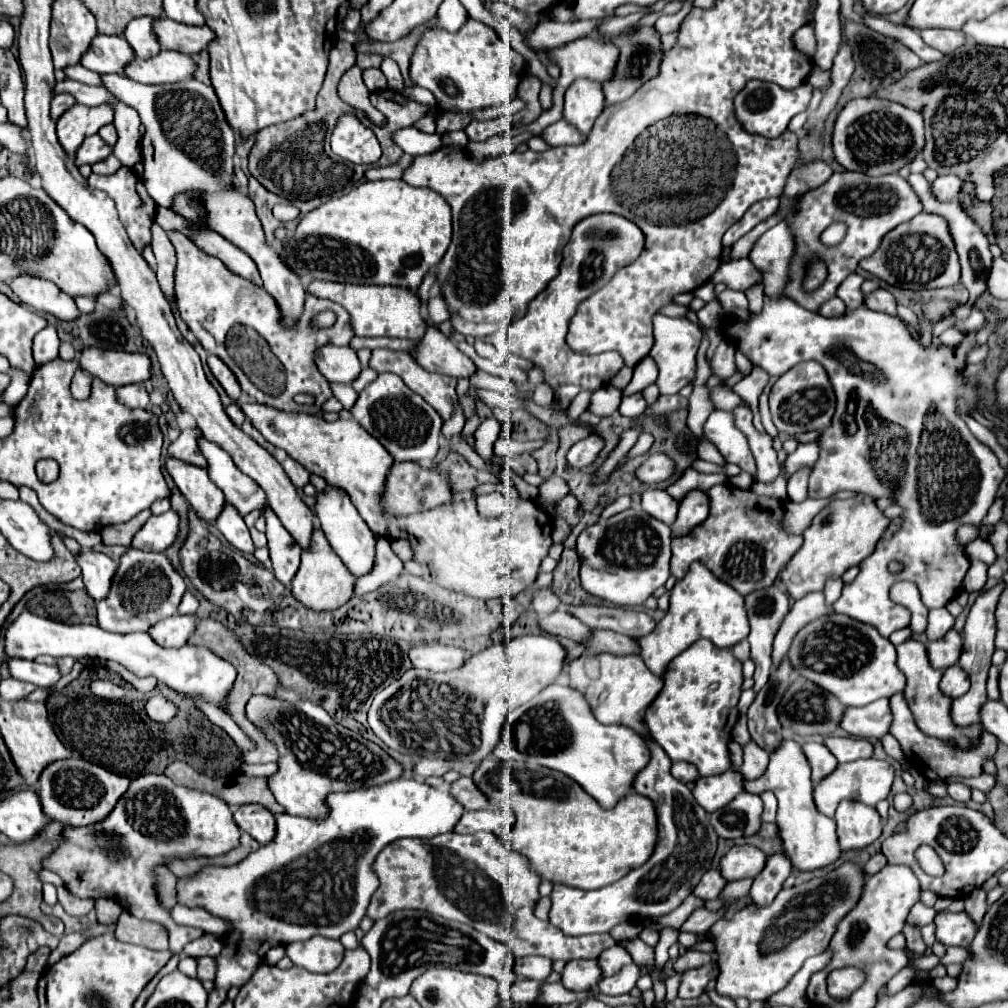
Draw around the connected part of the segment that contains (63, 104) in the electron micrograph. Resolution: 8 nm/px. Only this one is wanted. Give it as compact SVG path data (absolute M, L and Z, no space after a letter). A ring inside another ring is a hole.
M61 94L61 96L53 96L53 100L51 100L51 118L53 120L57 120L67 108L71 108L75 104L75 100L73 100L73 96L69 96L69 94Z

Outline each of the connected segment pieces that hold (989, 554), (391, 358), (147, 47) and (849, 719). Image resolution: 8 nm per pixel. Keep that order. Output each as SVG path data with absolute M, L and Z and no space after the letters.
M980 537L973 540L973 542L969 542L969 544L966 545L966 553L971 561L980 560L989 566L992 565L997 558L996 553L993 551L993 546Z
M373 350L369 366L377 372L393 372L403 378L403 382L423 396L443 420L449 420L457 408L457 378L425 372L407 352L393 350Z
M143 16L143 18L129 22L129 26L125 28L123 36L133 48L137 58L151 58L159 52L159 44L157 44L157 40L153 40L151 22L153 22L153 18Z
M881 698L863 708L845 708L841 718L841 728L851 736L859 738L881 738L889 732L891 724L889 700Z

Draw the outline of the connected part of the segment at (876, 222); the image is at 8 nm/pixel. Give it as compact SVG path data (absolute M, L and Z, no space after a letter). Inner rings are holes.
M835 172L825 184L803 194L785 216L785 222L789 224L789 228L793 232L795 250L793 250L793 256L789 262L789 280L783 288L783 294L787 298L791 298L793 302L797 302L799 306L803 306L805 310L817 312L817 308L823 302L827 302L829 298L835 296L837 286L851 272L855 272L857 264L879 248L879 242L883 240L883 236L887 232L891 232L893 228L897 228L899 224L903 224L907 220L911 220L921 210L923 208L921 208L919 196L911 190L907 180L897 174L885 174L885 176L873 178L873 176L865 176L861 172ZM833 222L847 224L847 234L841 244L831 248L831 246L825 246L819 240L819 236ZM813 254L821 256L825 260L825 264L829 268L829 276L819 290L815 290L813 294L805 294L801 290L803 266L805 266L807 258L811 258Z

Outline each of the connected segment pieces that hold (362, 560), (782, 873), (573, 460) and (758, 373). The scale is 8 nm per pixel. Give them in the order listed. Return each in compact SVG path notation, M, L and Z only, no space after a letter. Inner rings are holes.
M327 488L325 494L317 494L315 516L319 518L321 530L325 532L325 538L329 540L333 552L343 560L347 570L353 576L369 574L375 566L375 538L365 520L353 508L351 500L345 496L345 492L339 492L337 488Z
M777 852L767 858L765 868L755 876L751 886L751 902L757 908L769 906L779 890L783 888L785 878L791 874L791 862L785 852Z
M589 434L587 438L583 438L571 446L571 450L567 452L567 462L569 462L569 466L575 466L575 468L589 466L597 458L601 448L603 448L603 440L595 434Z
M753 366L749 376L744 377L732 387L733 391L750 405L750 409L753 413L753 425L761 433L765 433L765 429L761 422L758 403L759 397L768 381L769 375L767 372L758 366Z

